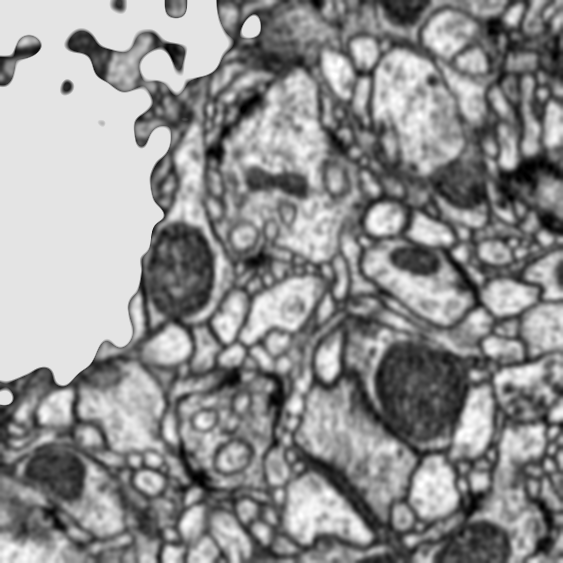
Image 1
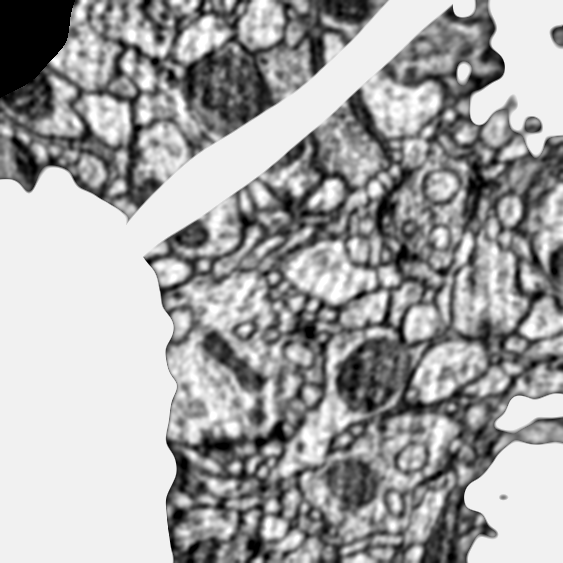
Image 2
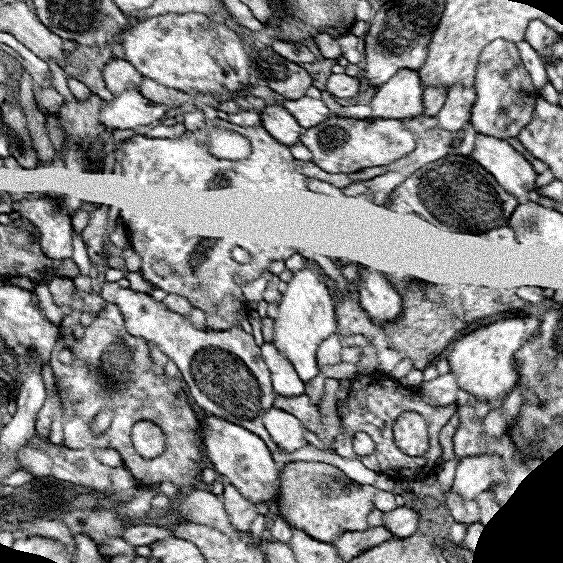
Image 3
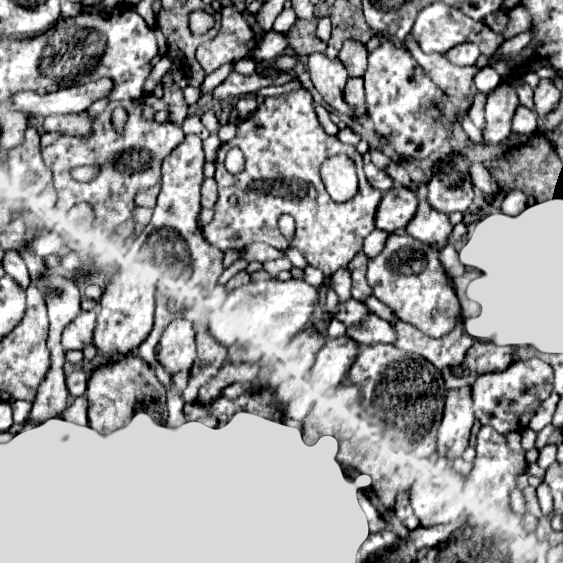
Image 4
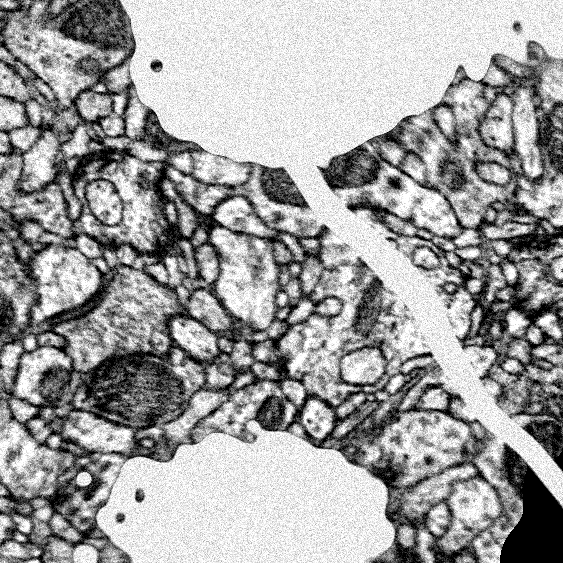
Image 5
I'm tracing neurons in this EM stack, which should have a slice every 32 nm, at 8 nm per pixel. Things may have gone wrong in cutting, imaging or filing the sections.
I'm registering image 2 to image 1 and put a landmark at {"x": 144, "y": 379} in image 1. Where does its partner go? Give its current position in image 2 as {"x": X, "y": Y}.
{"x": 457, "y": 307}

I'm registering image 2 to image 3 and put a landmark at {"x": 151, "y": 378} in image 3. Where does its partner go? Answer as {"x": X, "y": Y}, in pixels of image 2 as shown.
{"x": 364, "y": 449}

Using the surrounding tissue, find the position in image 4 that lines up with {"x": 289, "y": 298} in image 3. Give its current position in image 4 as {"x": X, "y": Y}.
{"x": 281, "y": 286}

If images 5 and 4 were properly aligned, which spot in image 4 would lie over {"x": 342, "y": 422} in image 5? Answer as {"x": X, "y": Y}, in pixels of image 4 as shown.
{"x": 396, "y": 178}

